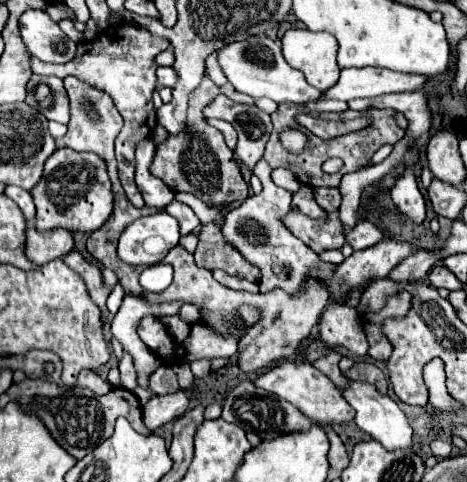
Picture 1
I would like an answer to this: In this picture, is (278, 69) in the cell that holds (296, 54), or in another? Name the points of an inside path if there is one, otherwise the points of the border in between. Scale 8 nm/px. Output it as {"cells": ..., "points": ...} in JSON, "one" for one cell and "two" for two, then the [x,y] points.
{"cells":"two","points":[[281,44],[285,60],[295,70],[300,70],[304,74],[305,80],[311,86],[325,91]]}

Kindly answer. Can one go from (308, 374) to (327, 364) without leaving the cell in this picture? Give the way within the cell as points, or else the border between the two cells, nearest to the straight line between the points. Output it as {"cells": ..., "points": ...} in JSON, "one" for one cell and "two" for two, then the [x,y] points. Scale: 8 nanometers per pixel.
{"cells":"two","points":[[313,363],[317,370],[323,372],[340,389]]}

